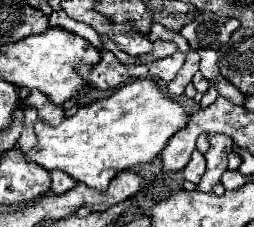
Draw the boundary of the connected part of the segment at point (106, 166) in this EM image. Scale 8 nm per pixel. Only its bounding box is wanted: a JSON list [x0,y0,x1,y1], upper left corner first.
[25,80,189,190]

